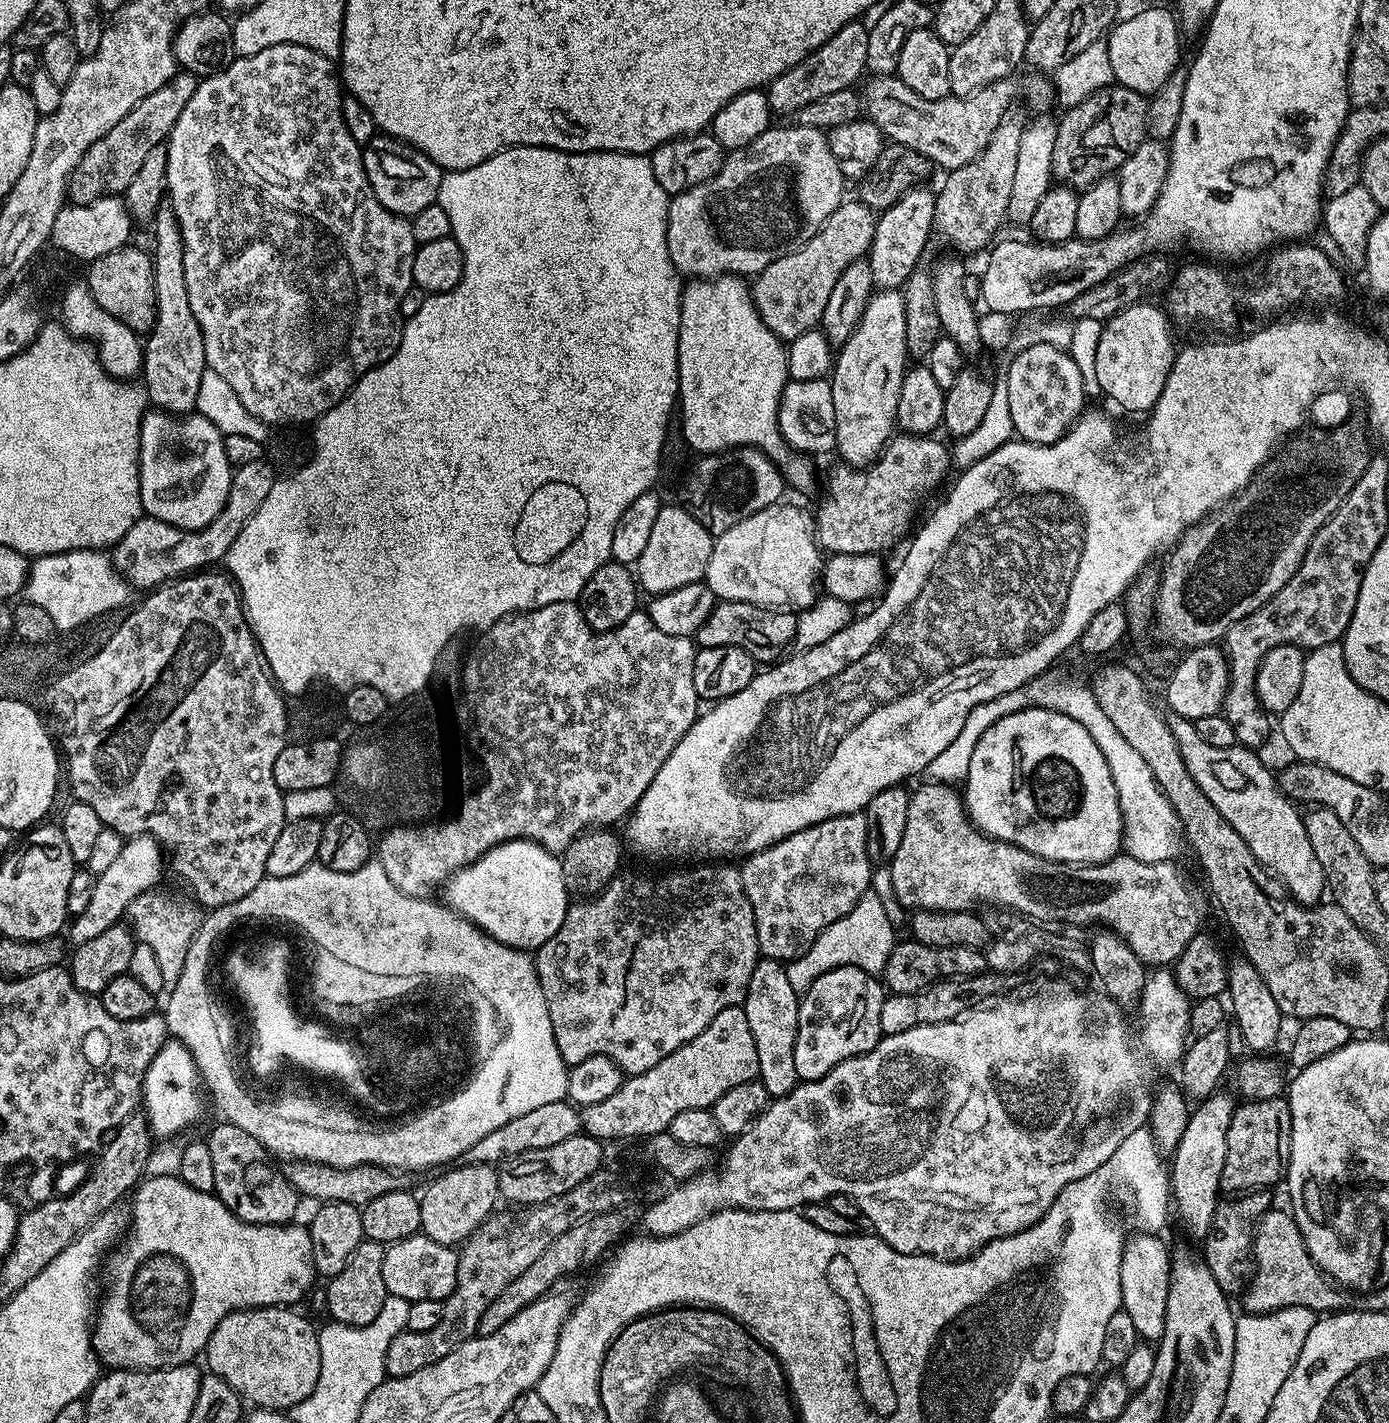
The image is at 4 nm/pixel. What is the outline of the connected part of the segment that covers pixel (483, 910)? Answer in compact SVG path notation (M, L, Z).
M507 840L505 844L494 846L472 864L459 868L443 885L443 892L447 907L471 924L475 924L481 932L506 946L525 950L541 948L546 941L554 938L566 918L570 903L570 893L562 874L560 856L532 840Z

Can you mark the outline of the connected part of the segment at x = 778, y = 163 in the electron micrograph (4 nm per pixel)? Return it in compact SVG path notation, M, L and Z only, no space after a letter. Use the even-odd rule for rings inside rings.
M796 124L791 126L792 128L776 127L769 126L762 135L754 138L754 142L750 142L750 146L731 149L724 157L724 165L712 178L700 185L694 185L692 188L686 189L685 192L673 195L669 199L666 246L672 264L678 273L683 274L685 277L688 275L688 278L699 276L708 278L713 274L739 274L744 278L755 277L757 272L762 271L766 266L770 266L770 262L798 250L803 244L810 242L810 238L814 238L814 234L824 225L826 218L830 218L830 214L834 214L834 210L838 210L838 206L844 203L846 199L846 193L844 193L846 177L844 177L838 166L838 158L834 158L834 150L830 150L830 142L825 129L811 128L805 124Z

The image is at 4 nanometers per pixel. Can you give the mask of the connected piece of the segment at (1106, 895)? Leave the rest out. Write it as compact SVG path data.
M924 782L917 792L911 793L906 831L902 833L898 854L894 854L890 861L892 892L897 902L907 910L963 912L976 906L972 904L984 904L1015 910L1021 917L1035 922L1049 920L1047 923L1052 926L1058 926L1058 923L1096 924L1092 926L1103 926L1117 932L1145 966L1175 965L1190 938L1194 938L1202 928L1200 908L1176 866L1166 860L1153 864L1138 862L1138 858L1127 854L1118 854L1101 864L1067 864L1047 860L1010 842L984 835L969 820L963 795L953 785L931 782Z

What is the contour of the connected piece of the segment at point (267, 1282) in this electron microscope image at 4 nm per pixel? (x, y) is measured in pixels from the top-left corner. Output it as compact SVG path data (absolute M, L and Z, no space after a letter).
M152 1174L141 1179L131 1200L130 1231L107 1257L108 1289L104 1301L99 1301L92 1325L92 1346L101 1365L109 1369L151 1370L191 1364L208 1347L214 1326L226 1314L243 1308L296 1306L307 1294L312 1279L317 1279L310 1234L303 1223L242 1222L215 1194L186 1186L179 1175Z

